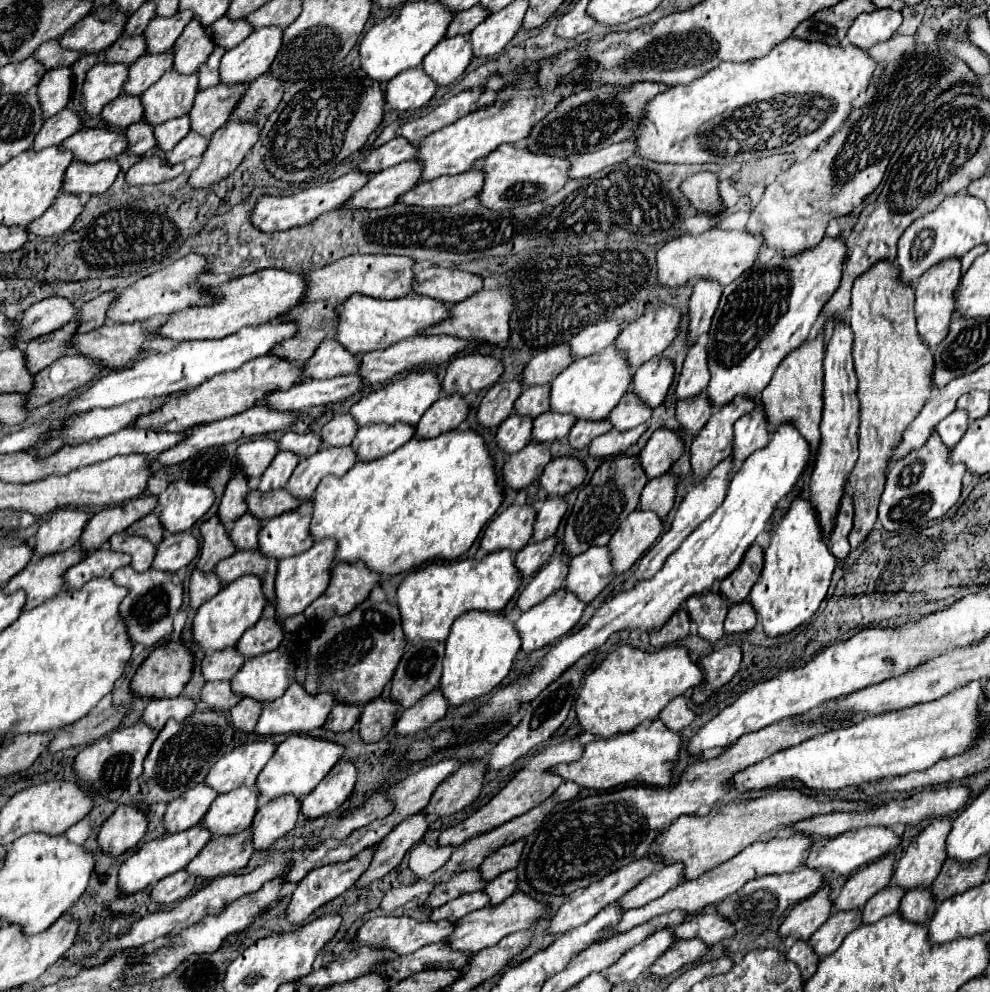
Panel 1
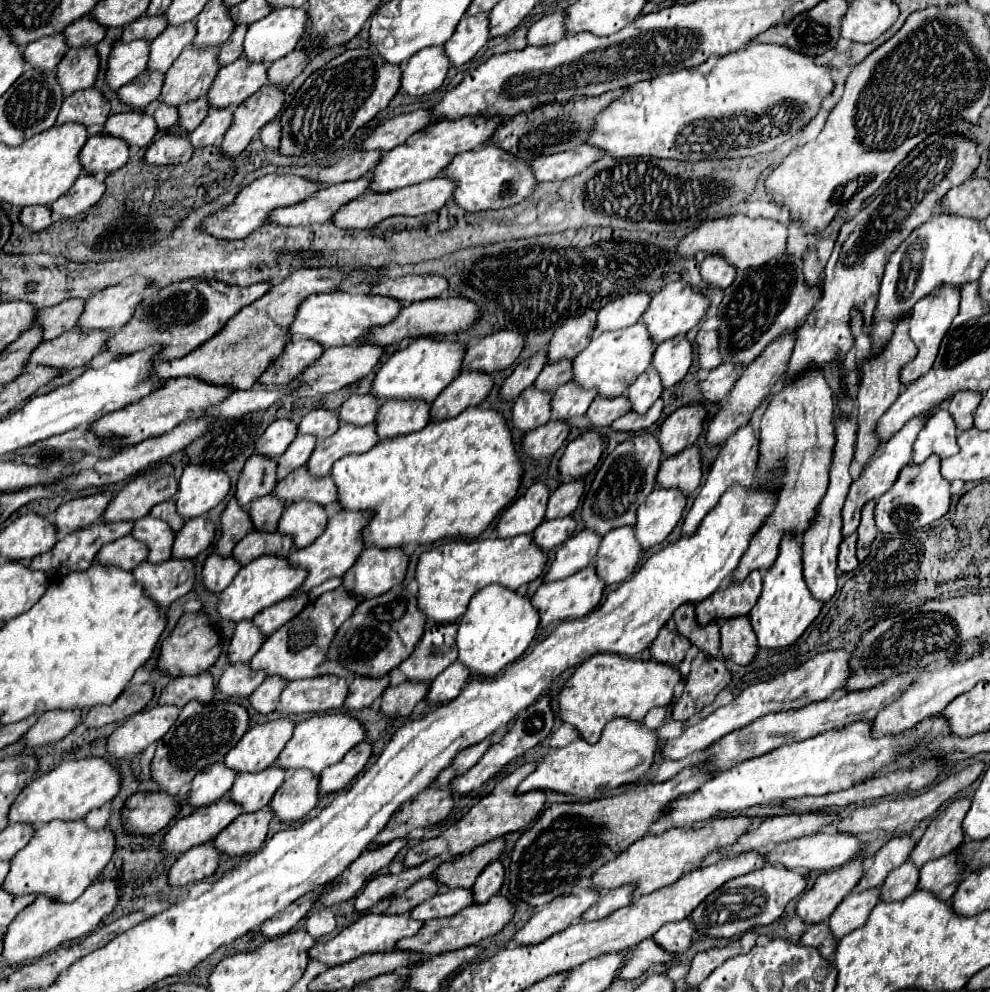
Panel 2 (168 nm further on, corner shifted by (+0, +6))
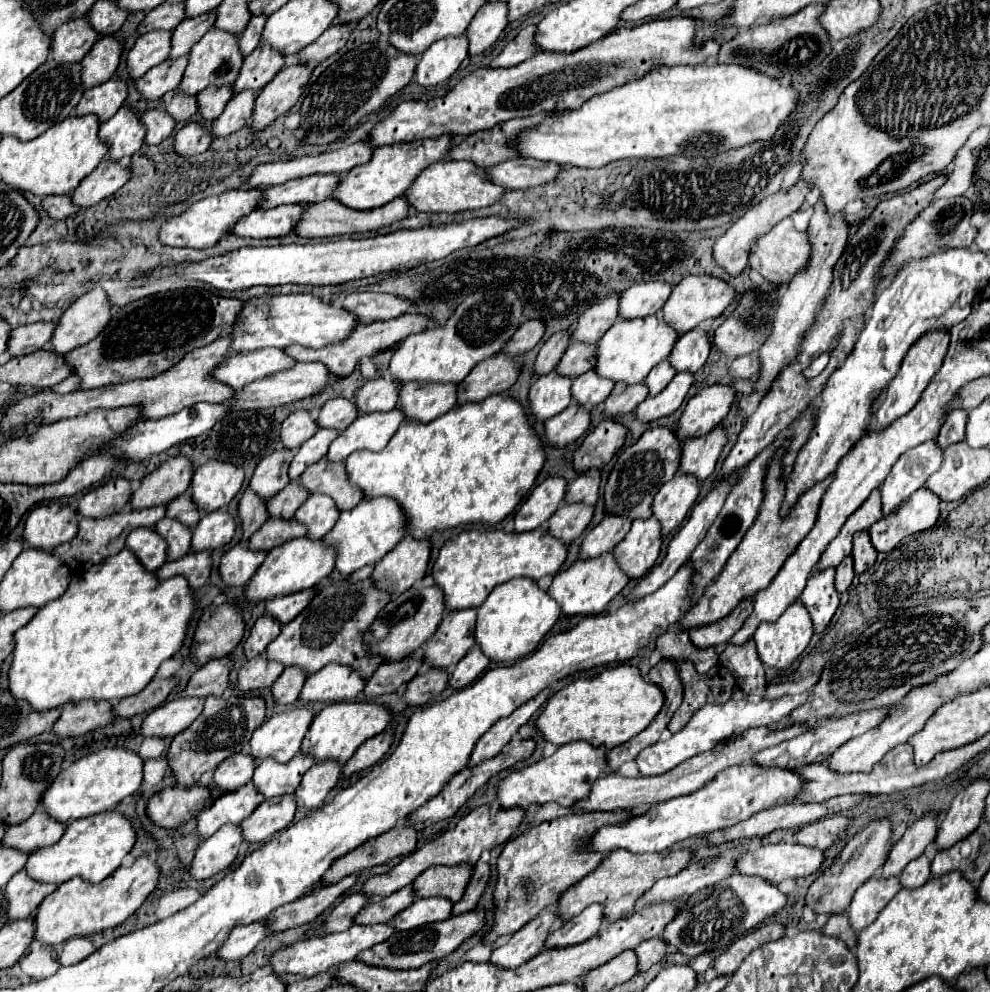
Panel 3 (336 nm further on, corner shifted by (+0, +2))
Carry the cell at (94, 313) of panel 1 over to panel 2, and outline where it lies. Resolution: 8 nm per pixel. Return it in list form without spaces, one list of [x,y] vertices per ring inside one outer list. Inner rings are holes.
[[[66,299],[54,307],[36,313],[36,323],[42,327],[42,341],[60,337],[62,333],[74,329],[84,309],[84,299]]]

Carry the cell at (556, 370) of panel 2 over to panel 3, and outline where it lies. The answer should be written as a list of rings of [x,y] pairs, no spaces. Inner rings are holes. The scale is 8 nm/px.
[[[572,343],[566,353],[562,355],[560,363],[556,365],[556,373],[560,373],[562,377],[580,377],[580,373],[586,373],[588,369],[594,367],[594,353],[596,353],[596,345],[584,345],[584,343]]]

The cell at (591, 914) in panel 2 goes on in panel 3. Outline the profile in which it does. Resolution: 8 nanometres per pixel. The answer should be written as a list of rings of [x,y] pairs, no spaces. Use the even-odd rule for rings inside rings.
[[[594,903],[586,907],[582,913],[578,913],[576,917],[572,917],[570,921],[566,921],[560,929],[556,929],[556,933],[552,933],[546,939],[546,949],[582,943],[594,937],[602,929],[602,923],[604,923],[604,905]]]

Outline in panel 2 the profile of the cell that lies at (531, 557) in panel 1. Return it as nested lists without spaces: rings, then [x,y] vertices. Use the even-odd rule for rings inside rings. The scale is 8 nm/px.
[[[560,517],[560,519],[546,519],[536,531],[534,531],[534,541],[540,545],[544,551],[550,551],[558,545],[562,545],[576,529],[576,521],[572,517]]]

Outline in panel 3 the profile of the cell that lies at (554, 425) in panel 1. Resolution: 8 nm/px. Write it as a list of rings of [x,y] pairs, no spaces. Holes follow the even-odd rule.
[[[588,371],[572,381],[572,397],[574,397],[574,403],[578,405],[594,407],[610,395],[612,387],[614,387],[612,381],[600,379],[594,371]]]

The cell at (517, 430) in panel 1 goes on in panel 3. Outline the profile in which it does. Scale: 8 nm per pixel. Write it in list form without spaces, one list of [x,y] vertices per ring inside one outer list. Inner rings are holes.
[[[554,371],[538,377],[532,383],[530,393],[528,393],[528,409],[534,421],[544,423],[546,419],[566,409],[572,401],[570,385],[572,381],[568,377],[560,377]]]

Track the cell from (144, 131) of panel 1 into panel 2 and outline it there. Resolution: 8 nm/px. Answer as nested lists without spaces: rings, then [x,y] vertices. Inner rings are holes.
[[[156,99],[156,101],[152,101],[152,105],[148,105],[148,109],[146,109],[146,113],[148,115],[152,115],[154,119],[156,119],[156,125],[158,125],[158,129],[160,131],[166,131],[166,129],[170,129],[172,125],[176,125],[178,123],[178,107],[172,107],[172,105],[166,105],[164,101],[160,101],[160,99]]]

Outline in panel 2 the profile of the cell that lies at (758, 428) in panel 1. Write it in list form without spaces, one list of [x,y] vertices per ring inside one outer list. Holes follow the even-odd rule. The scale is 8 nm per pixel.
[[[746,425],[746,427],[738,429],[738,431],[734,433],[734,437],[730,437],[730,439],[724,443],[724,447],[720,449],[720,453],[718,453],[718,457],[716,457],[716,461],[714,461],[714,465],[712,465],[712,469],[710,469],[710,473],[708,473],[708,479],[706,479],[702,491],[700,491],[700,495],[696,497],[692,509],[688,511],[688,515],[686,515],[686,519],[684,519],[680,537],[690,537],[692,533],[696,533],[698,525],[702,523],[702,519],[718,505],[720,497],[722,497],[732,485],[740,485],[740,487],[744,487],[744,489],[752,487],[752,483],[754,483],[754,471],[756,471],[756,461],[758,461],[758,439],[756,439],[754,429],[752,429],[750,425]]]

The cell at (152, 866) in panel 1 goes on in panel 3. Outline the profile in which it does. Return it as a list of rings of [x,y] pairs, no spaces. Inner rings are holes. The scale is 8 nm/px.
[[[252,783],[240,787],[238,791],[220,795],[216,803],[202,809],[196,817],[198,841],[206,841],[222,825],[240,825],[262,801],[264,797],[254,791]]]

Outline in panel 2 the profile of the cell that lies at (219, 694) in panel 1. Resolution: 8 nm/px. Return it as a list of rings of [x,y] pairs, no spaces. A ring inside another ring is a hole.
[[[234,663],[230,665],[224,675],[218,681],[218,689],[224,695],[234,697],[250,697],[254,689],[266,679],[264,671],[252,671],[246,663]]]

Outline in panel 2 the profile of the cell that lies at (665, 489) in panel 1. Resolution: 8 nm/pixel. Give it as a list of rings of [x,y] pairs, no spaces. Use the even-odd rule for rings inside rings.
[[[688,445],[680,453],[666,457],[658,471],[658,485],[668,489],[680,489],[682,493],[692,493],[702,479],[702,453],[700,445]]]

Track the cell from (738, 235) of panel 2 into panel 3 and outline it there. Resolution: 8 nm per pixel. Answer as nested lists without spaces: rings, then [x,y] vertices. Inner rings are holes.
[[[786,217],[784,221],[776,223],[770,233],[756,239],[756,243],[750,251],[750,257],[748,257],[748,265],[750,265],[750,269],[756,269],[764,279],[780,285],[780,283],[790,281],[790,277],[806,265],[808,255],[810,255],[810,245],[808,245],[806,231],[794,229],[792,219]]]

